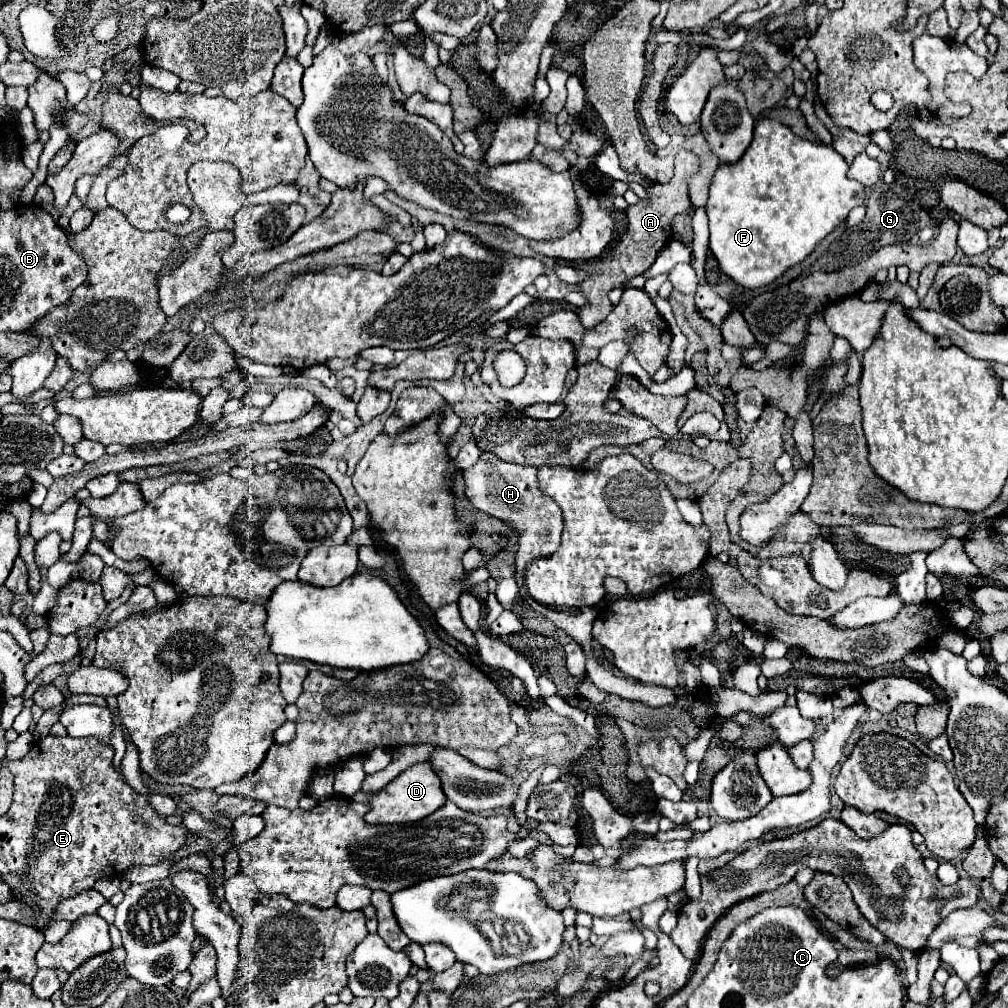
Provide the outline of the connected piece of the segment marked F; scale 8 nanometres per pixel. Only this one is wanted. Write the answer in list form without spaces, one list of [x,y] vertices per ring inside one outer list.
[[[774,119],[756,121],[754,141],[736,165],[720,165],[706,201],[710,219],[710,251],[718,259],[720,269],[744,289],[760,289],[770,285],[790,267],[802,263],[814,247],[828,237],[854,207],[864,205],[864,187],[846,177],[848,165],[840,153],[822,143],[810,143],[796,137],[786,125]]]

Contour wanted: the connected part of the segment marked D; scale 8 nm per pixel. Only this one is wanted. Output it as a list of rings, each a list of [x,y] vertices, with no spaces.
[[[428,763],[412,765],[410,769],[406,769],[402,775],[398,775],[394,781],[390,781],[378,793],[358,791],[352,799],[370,805],[370,811],[366,813],[366,823],[370,823],[370,825],[376,825],[376,823],[414,823],[414,821],[428,817],[430,813],[434,813],[436,809],[440,809],[446,803],[446,795],[442,793],[440,779]]]

